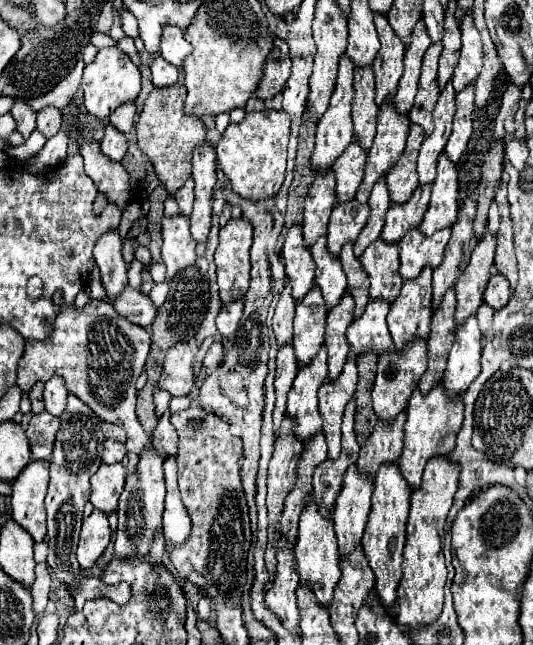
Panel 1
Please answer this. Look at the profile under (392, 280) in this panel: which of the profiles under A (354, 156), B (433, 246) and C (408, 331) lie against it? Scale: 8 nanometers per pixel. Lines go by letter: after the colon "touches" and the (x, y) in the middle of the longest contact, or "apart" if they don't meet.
A: apart
B: touches (399, 263)
C: touches (399, 293)

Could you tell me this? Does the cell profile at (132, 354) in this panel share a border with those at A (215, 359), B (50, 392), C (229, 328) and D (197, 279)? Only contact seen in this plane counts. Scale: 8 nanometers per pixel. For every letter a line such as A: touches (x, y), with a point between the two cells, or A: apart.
A: apart
B: touches (61, 378)
C: apart
D: touches (149, 348)

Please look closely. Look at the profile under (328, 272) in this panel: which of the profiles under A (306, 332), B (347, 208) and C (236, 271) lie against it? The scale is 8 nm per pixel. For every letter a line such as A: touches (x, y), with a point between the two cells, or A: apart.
A: touches (322, 295)
B: touches (328, 247)
C: apart

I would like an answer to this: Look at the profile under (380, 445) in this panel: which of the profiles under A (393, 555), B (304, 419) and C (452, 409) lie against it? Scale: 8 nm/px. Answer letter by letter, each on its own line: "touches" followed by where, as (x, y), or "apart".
A: touches (383, 463)
B: apart
C: touches (403, 434)

